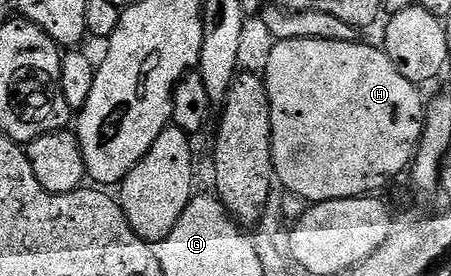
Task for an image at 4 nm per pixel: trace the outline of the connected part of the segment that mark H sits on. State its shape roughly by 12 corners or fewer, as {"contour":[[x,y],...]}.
{"contour":[[280,39],[277,182],[373,196],[426,124],[381,46]]}

